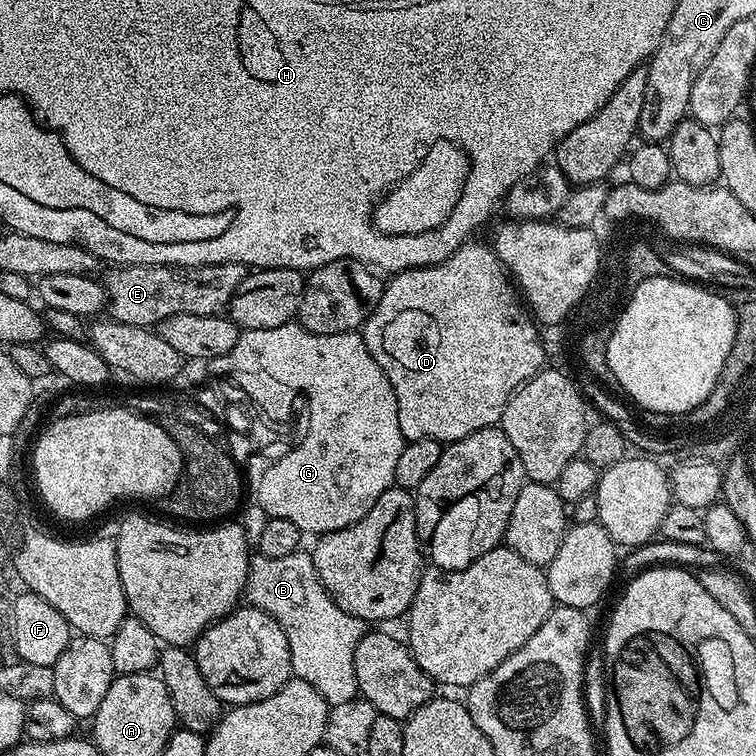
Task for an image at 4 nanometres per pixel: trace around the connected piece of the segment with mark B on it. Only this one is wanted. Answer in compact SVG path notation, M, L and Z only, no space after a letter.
M298 550L294 554L286 554L286 558L253 555L248 566L248 585L244 587L244 596L251 607L270 614L270 618L274 618L274 622L282 626L286 642L290 642L293 677L316 687L318 694L329 706L348 702L358 696L354 674L354 650L366 631L365 621L346 614L346 610L342 610L342 606L334 602L334 598L324 589L323 582L318 578L318 570L307 551Z

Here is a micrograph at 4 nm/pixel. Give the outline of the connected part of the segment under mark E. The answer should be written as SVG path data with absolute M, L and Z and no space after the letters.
M243 263L231 264L197 264L195 266L172 266L167 264L130 264L116 266L111 269L108 277L103 277L102 283L107 292L107 303L110 305L111 319L126 326L152 328L160 325L164 319L176 314L219 316L229 307L239 284L244 280L246 268Z

